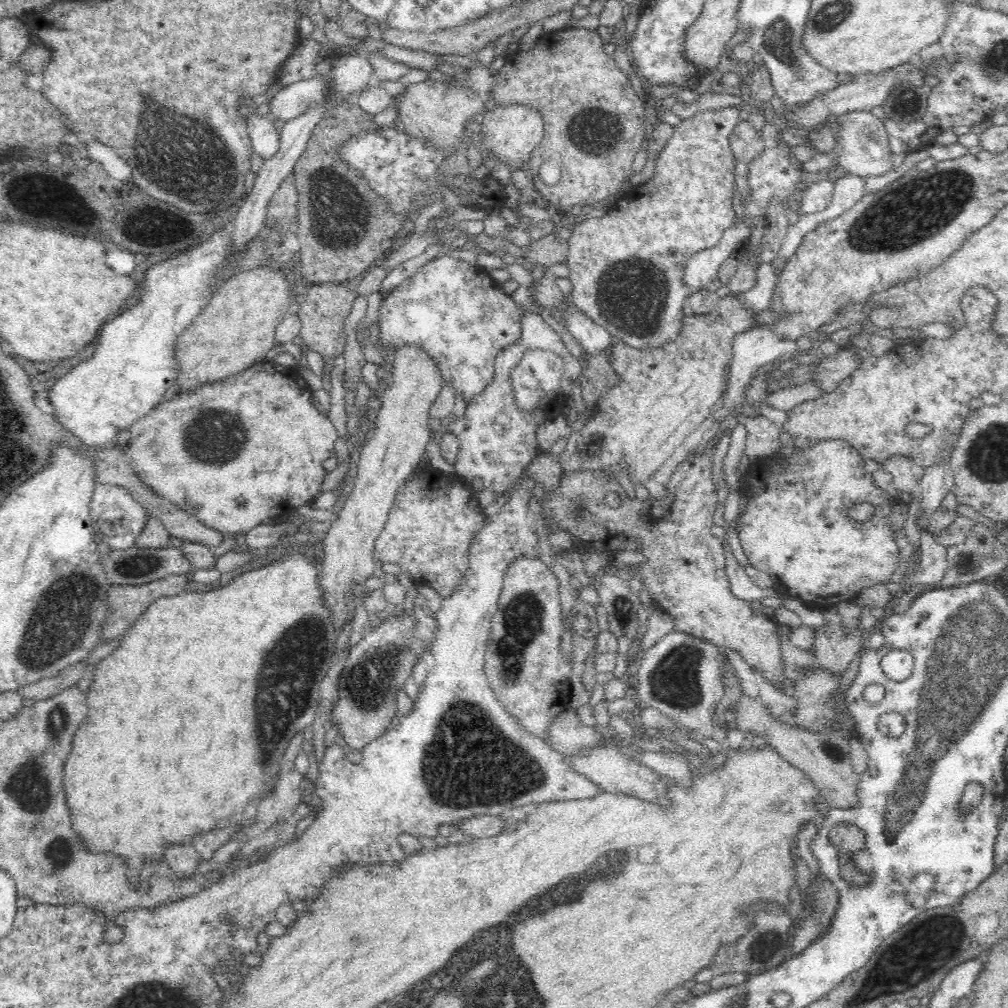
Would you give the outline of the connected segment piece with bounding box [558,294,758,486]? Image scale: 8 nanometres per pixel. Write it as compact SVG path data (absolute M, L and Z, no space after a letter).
M729 294L726 297L720 298L718 308L711 310L709 313L699 315L694 314L692 317L687 317L683 322L680 334L672 342L662 346L661 348L652 347L649 349L637 349L628 346L628 344L620 340L614 340L612 346L608 348L607 357L612 365L612 368L614 368L614 372L620 376L620 382L618 382L618 384L614 384L614 386L609 385L607 389L603 391L597 400L596 408L594 409L594 416L584 426L584 428L582 428L582 430L572 433L567 439L568 444L566 449L564 452L559 454L558 457L560 465L562 465L562 473L594 469L596 471L602 471L602 473L608 474L609 472L609 474L612 474L609 470L611 466L615 466L619 462L626 462L629 465L627 471L629 472L633 485L640 486L643 484L644 486L647 483L649 476L654 475L656 470L658 470L660 466L664 465L664 463L670 459L670 457L674 454L675 449L677 449L684 442L684 438L686 438L686 436L697 430L704 420L710 417L710 410L716 402L718 402L718 400L724 397L724 391L727 388L727 384L729 384L727 375L730 372L730 369L727 369L726 365L731 364L733 359L731 348L734 335L739 332L744 332L750 327L758 327L752 325L752 315L756 313L758 312L742 307L742 305L738 303L736 295Z

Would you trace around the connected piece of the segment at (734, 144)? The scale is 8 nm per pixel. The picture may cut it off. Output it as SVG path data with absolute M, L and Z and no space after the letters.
M738 121L729 143L736 160L745 164L752 162L769 145L748 121Z

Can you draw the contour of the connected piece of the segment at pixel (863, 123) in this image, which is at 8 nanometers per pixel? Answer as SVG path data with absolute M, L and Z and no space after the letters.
M865 110L850 111L836 117L839 126L837 143L833 150L829 152L830 158L834 162L840 164L848 174L858 175L860 177L882 176L891 170L892 161L890 157L893 155L888 142L888 133L884 123L878 119L873 113Z

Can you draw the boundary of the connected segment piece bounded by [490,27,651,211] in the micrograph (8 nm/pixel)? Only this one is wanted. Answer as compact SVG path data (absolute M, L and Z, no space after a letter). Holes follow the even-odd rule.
M568 27L561 31L543 33L532 50L518 50L505 57L504 65L494 75L494 86L490 90L496 103L520 103L538 109L544 116L544 136L531 153L527 174L529 178L533 178L536 189L546 201L565 211L572 206L588 209L595 202L618 194L623 180L630 176L635 156L648 134L648 122L651 118L647 102L640 99L632 82L622 73L614 58L604 52L603 44L597 31L583 27ZM544 162L552 163L561 170L561 179L554 186L548 186L539 180L538 169Z

